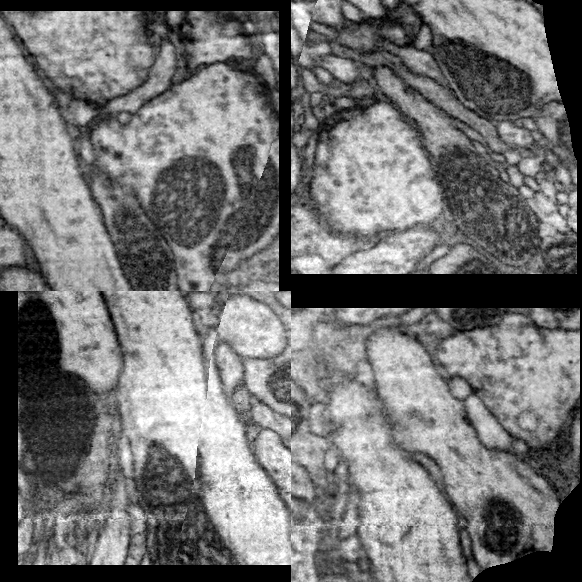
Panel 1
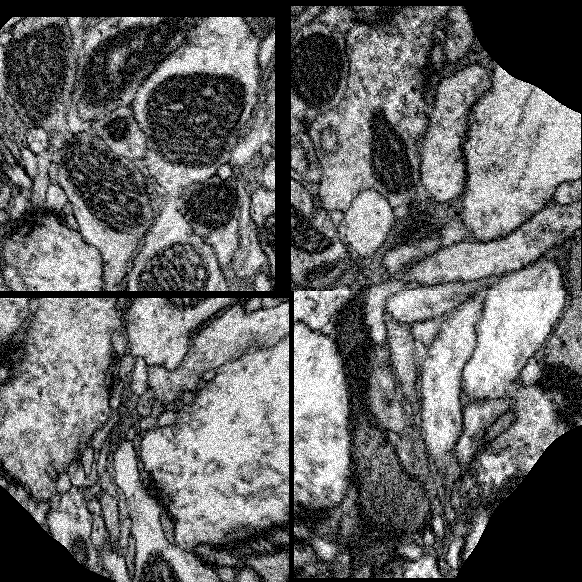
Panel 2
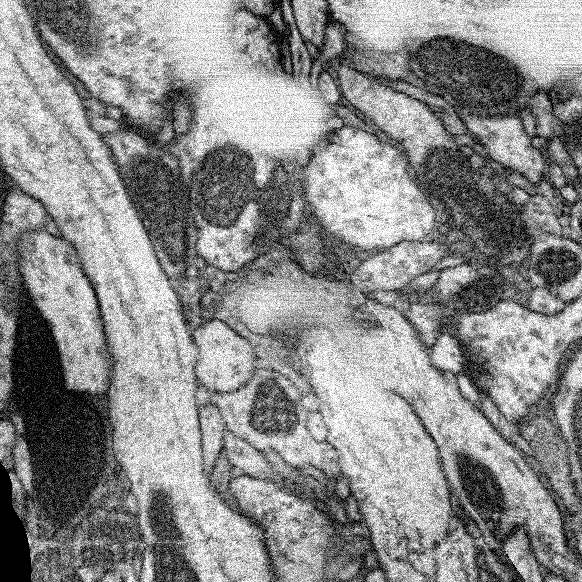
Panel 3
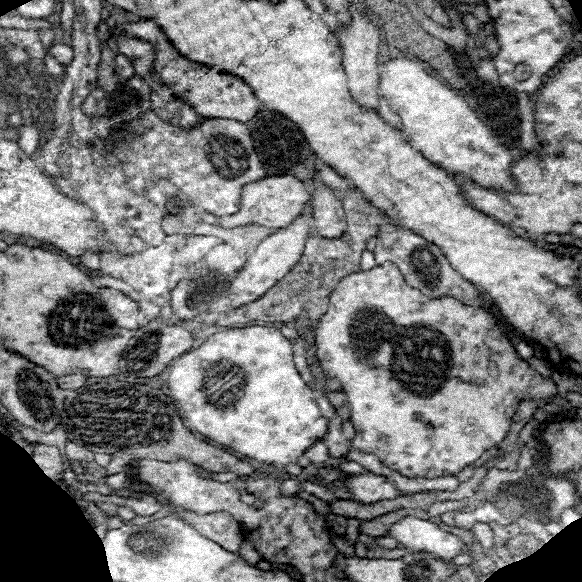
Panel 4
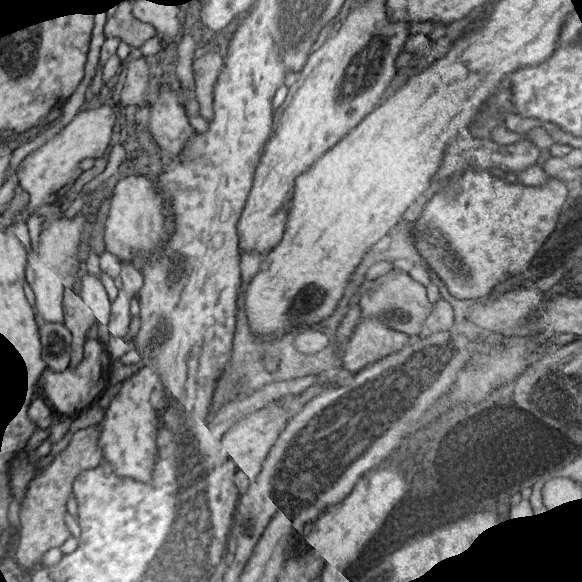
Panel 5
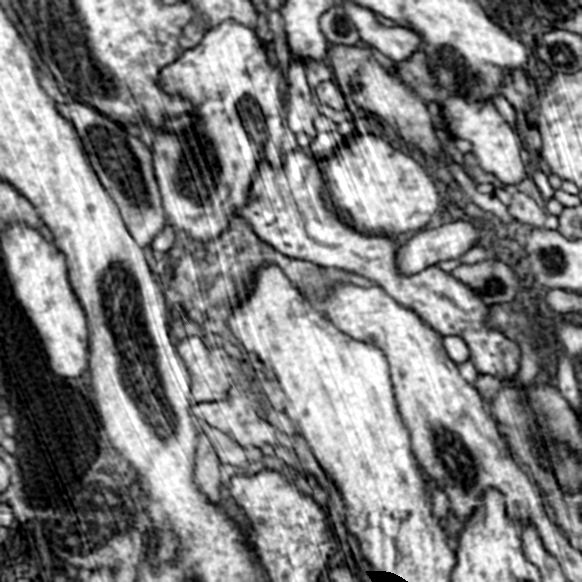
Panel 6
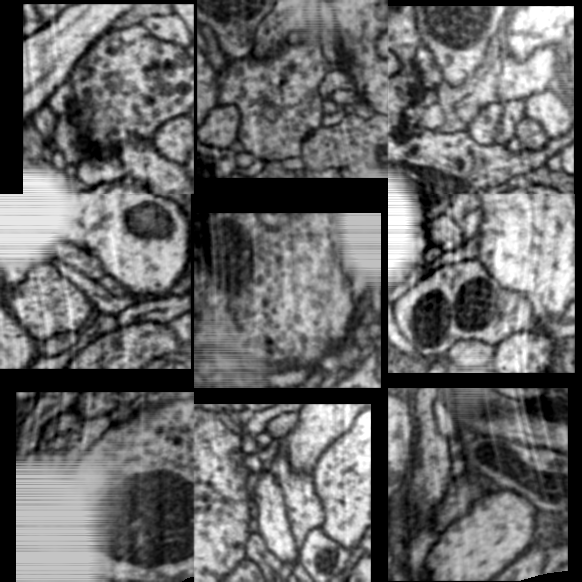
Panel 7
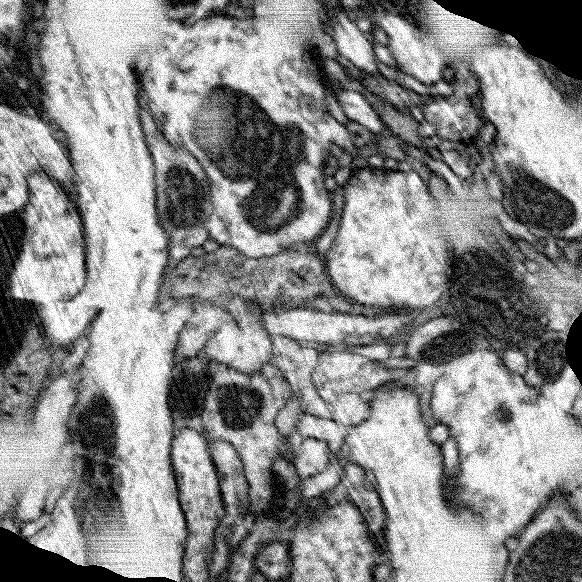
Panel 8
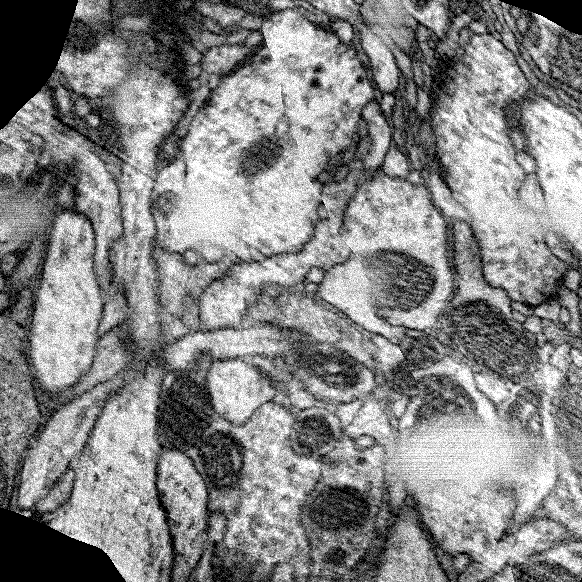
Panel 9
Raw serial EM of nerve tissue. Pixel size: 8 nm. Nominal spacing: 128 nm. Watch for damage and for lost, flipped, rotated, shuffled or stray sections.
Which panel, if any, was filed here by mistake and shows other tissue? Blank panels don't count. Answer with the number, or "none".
7

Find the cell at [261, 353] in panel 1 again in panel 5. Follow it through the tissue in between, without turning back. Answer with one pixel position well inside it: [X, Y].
[374, 338]

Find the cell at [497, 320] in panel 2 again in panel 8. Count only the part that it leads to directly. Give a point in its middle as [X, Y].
[46, 279]

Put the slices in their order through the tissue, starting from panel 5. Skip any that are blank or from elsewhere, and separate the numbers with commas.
5, 6, 3, 1, 8, 4, 9, 2

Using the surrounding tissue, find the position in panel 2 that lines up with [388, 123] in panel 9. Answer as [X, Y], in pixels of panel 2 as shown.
[136, 414]

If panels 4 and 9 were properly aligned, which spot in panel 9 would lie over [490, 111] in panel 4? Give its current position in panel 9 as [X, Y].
[28, 255]

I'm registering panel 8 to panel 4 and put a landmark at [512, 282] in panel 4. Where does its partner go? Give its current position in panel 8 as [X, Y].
[113, 128]

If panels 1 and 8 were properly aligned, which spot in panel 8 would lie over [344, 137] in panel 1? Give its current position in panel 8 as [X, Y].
[375, 193]

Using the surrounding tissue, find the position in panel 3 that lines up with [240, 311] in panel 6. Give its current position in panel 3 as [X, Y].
[267, 328]

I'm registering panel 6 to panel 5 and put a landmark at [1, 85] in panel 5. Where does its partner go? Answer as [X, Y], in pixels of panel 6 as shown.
[579, 92]

